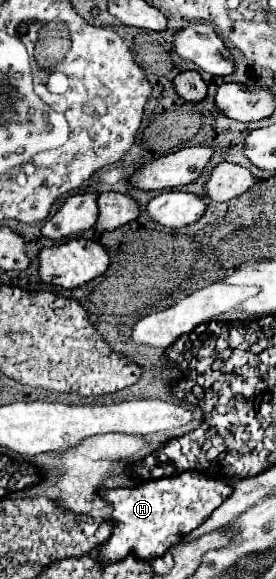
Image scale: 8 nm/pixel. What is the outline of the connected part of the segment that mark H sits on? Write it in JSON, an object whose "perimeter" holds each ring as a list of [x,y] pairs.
{"perimeter":[[[184,471],[174,477],[146,481],[134,489],[104,489],[100,495],[112,505],[114,533],[98,549],[98,561],[122,561],[134,553],[144,561],[162,557],[172,545],[180,543],[192,529],[202,525],[210,513],[232,493],[224,477],[212,477],[198,471]]]}

